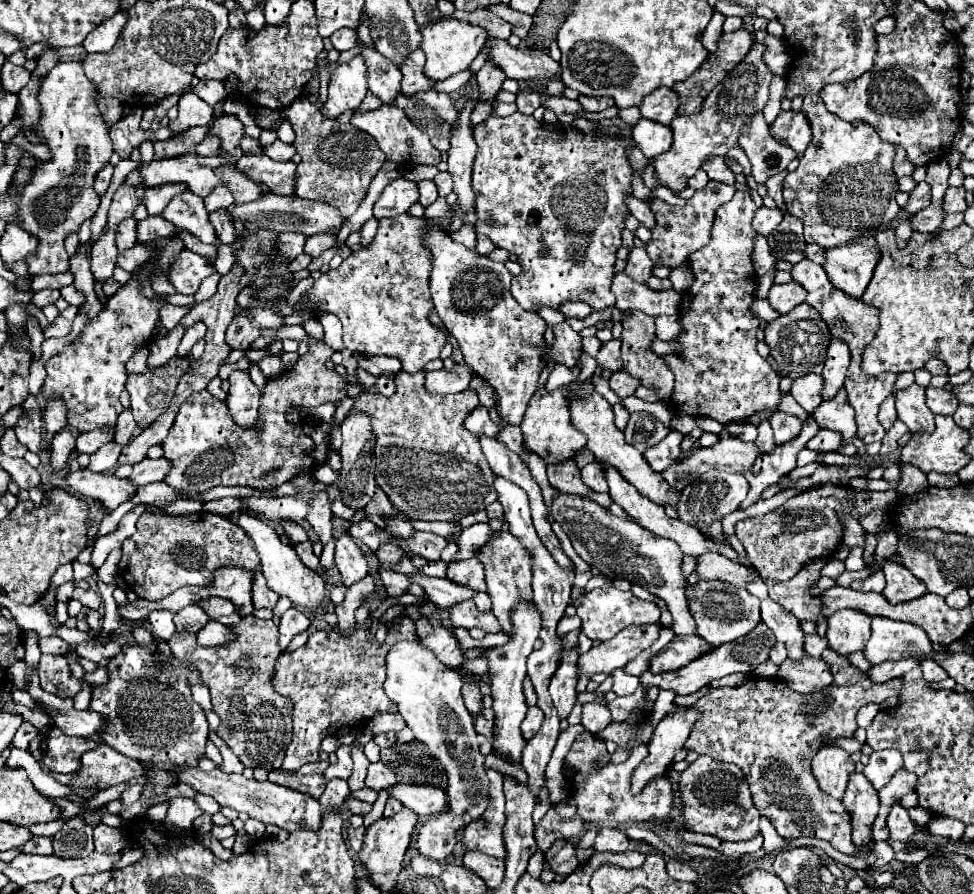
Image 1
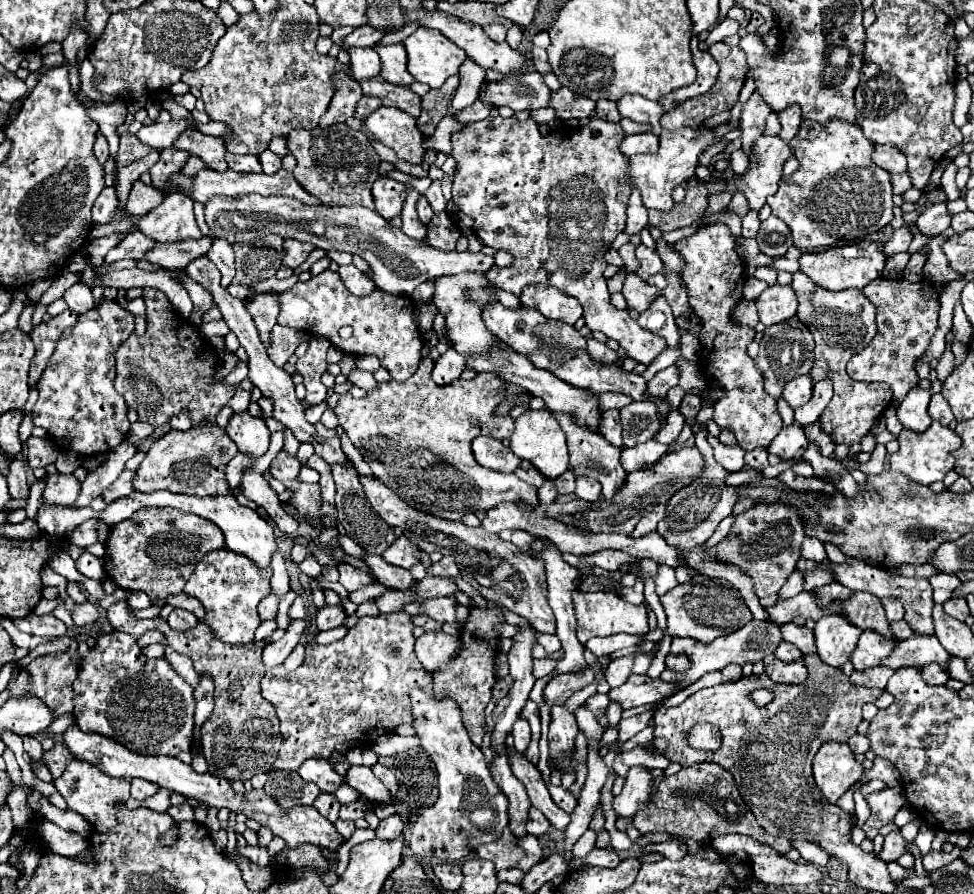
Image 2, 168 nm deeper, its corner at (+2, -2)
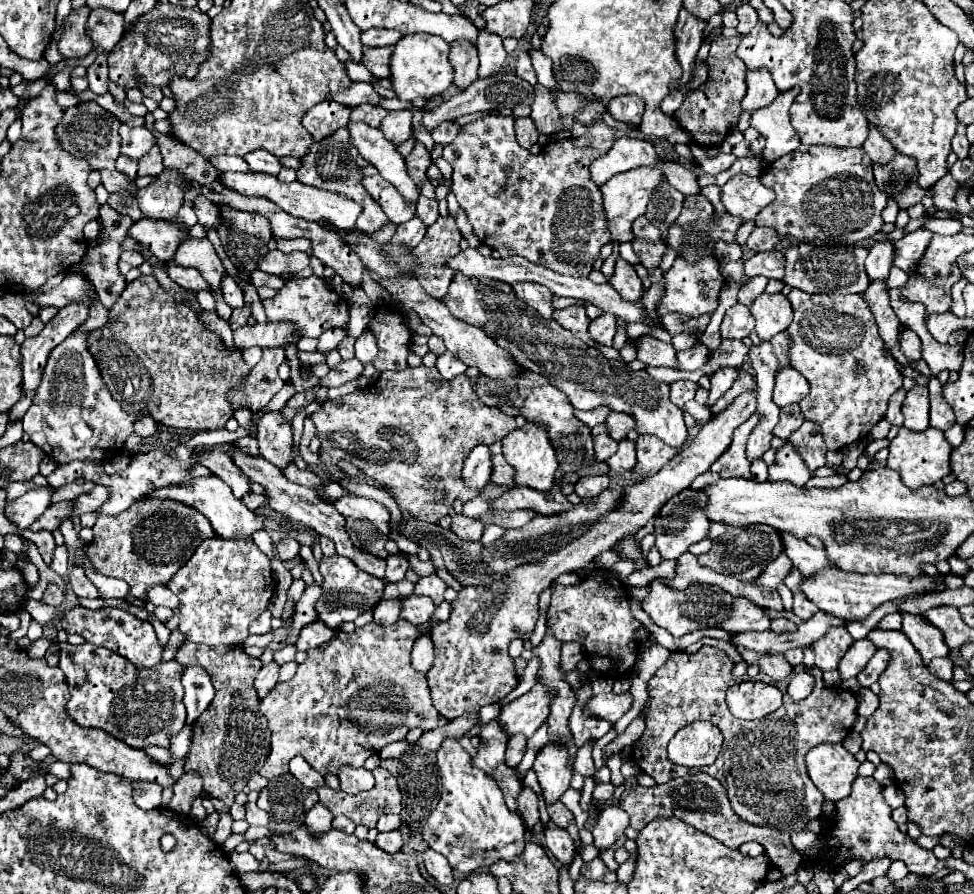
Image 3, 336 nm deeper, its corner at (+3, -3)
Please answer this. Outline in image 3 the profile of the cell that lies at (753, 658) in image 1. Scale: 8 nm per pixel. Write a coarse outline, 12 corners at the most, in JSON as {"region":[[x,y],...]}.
{"region":[[632,692],[594,696],[586,712],[612,724],[634,704]]}

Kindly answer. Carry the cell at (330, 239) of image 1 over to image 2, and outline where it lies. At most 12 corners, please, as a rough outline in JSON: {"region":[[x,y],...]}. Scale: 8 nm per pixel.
{"region":[[283,241],[283,265],[297,269],[309,255],[305,243]]}

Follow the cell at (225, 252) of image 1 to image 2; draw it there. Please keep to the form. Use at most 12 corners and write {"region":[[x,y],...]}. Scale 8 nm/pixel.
{"region":[[211,197],[210,235],[281,235],[371,261],[375,285],[409,297],[441,275],[487,273],[483,253],[413,241],[359,205]]}

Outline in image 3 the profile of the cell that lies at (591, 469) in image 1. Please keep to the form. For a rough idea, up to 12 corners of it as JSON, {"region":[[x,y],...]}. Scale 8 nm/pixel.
{"region":[[608,476],[580,478],[576,494],[594,498],[610,486]]}

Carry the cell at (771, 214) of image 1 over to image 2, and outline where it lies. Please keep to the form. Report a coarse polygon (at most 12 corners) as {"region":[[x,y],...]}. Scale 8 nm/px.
{"region":[[747,211],[741,219],[745,239],[755,237],[761,221],[757,213]]}

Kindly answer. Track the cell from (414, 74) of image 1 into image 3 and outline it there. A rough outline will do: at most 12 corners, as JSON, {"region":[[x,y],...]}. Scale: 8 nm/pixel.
{"region":[[364,46],[362,64],[378,78],[390,78],[394,46]]}

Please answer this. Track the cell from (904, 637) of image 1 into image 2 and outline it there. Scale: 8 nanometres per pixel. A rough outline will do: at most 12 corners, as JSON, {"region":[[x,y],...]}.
{"region":[[871,629],[851,655],[855,671],[879,665],[897,645]]}

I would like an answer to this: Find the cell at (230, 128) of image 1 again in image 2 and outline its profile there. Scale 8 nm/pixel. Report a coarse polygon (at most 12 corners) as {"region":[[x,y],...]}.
{"region":[[185,131],[175,149],[203,159],[207,169],[227,171],[221,137]]}

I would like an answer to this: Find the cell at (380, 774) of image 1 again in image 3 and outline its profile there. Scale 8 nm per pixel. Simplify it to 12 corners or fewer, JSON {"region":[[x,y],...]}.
{"region":[[384,768],[364,794],[318,788],[334,816],[374,828],[382,814],[400,814],[402,794]]}

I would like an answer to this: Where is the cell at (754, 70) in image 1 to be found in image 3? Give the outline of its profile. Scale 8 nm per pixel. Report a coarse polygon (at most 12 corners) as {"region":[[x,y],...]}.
{"region":[[640,166],[602,184],[612,240],[634,240],[662,168]]}

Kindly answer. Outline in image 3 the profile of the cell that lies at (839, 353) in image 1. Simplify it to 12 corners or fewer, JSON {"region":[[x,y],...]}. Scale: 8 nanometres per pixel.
{"region":[[800,406],[780,412],[774,436],[788,438],[804,422]]}

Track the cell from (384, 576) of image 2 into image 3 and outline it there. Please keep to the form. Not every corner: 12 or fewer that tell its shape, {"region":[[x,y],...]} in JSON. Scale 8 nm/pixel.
{"region":[[232,444],[234,462],[266,488],[270,506],[332,538],[336,552],[384,578],[384,558],[364,554],[334,504],[286,480],[266,458]]}

